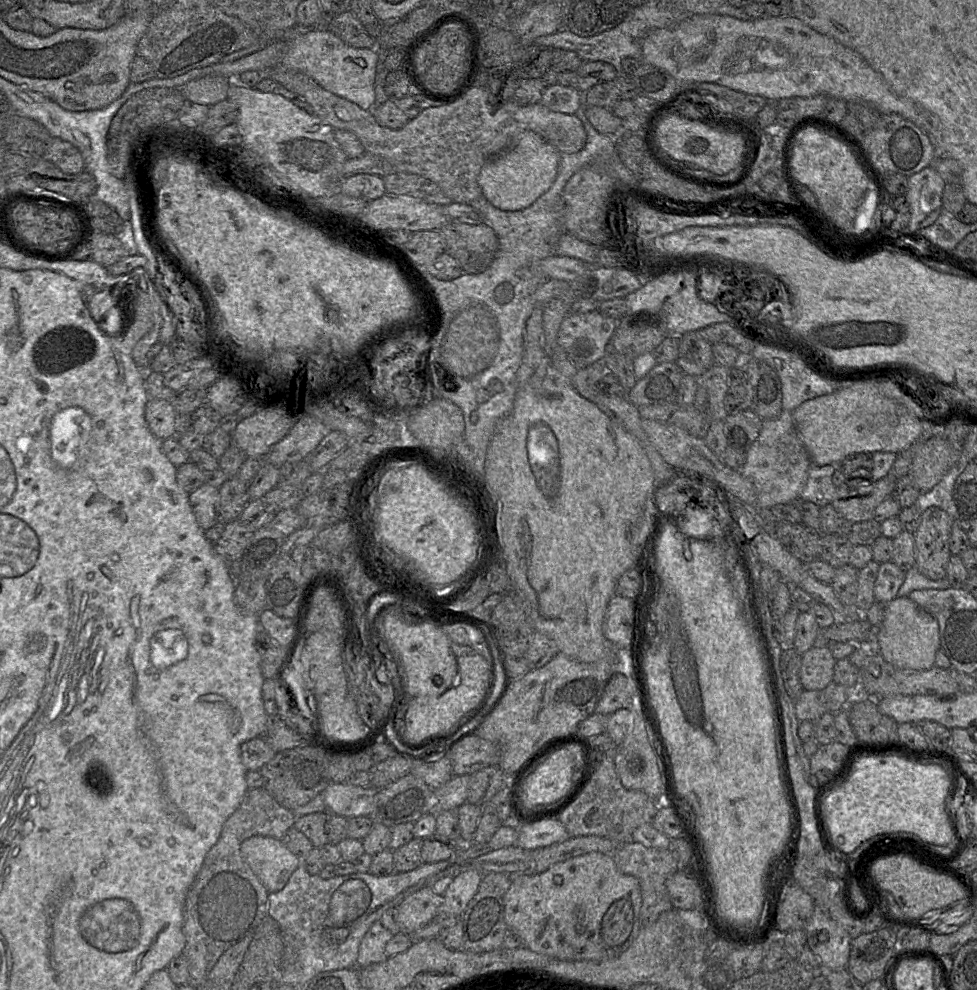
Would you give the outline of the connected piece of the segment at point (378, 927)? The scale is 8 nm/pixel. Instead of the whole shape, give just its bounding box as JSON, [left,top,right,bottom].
[356,921,392,968]

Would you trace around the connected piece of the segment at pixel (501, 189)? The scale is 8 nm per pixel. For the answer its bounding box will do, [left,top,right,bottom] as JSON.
[478,131,560,211]

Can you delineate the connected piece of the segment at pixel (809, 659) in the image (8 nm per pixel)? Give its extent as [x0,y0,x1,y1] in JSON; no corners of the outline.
[800,647,835,689]

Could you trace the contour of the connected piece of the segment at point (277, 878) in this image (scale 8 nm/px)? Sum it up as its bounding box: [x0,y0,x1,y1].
[241,836,302,893]

